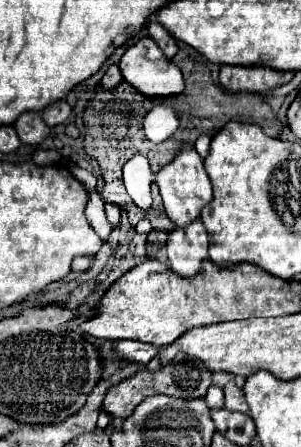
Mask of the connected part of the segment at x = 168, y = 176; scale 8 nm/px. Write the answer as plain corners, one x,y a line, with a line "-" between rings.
183,145
177,151
177,155
173,157
173,161
169,161
159,173
155,173
155,183
159,185
165,211
169,215
169,219
175,223
175,227
183,227
183,225
191,223
193,219
197,219
199,213
201,213
201,209
213,197
213,193
211,193
211,181
209,181
209,177
205,173
203,159
195,151
193,145

